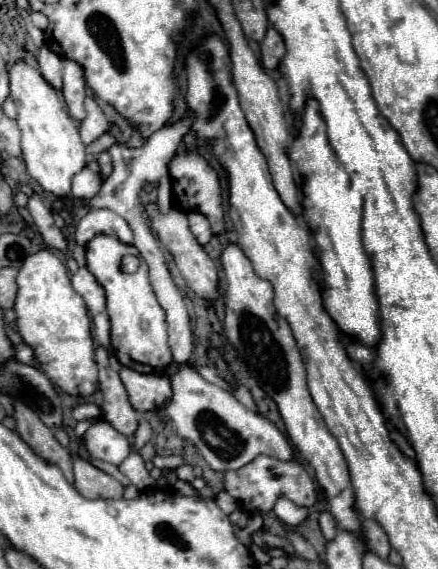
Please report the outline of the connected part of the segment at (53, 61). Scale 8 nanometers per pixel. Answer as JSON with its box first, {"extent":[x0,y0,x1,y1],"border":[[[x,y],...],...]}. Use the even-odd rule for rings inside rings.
{"extent":[38,47,62,89],"border":[[[40,47],[38,63],[40,63],[40,73],[44,75],[44,79],[54,89],[62,89],[62,57],[50,51],[48,47]]]}

